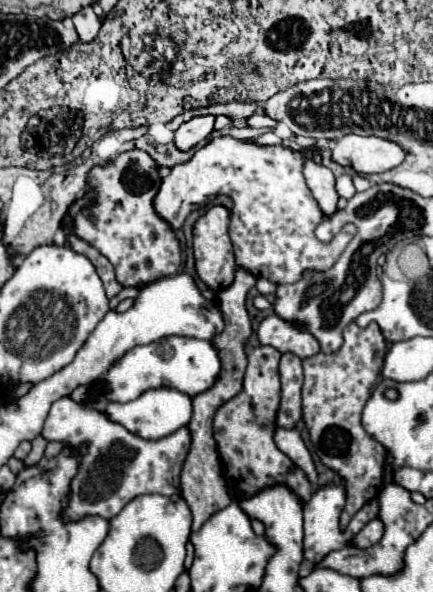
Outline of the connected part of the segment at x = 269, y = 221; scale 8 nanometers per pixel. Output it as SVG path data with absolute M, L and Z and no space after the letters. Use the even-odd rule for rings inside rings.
M216 137L200 147L190 161L172 167L170 175L162 181L154 207L162 219L174 229L180 229L192 211L210 203L210 195L212 199L218 193L228 195L233 203L229 235L234 245L236 265L244 267L254 277L270 279L276 285L296 283L306 269L330 269L354 235L350 223L330 243L322 243L314 235L324 213L310 195L302 175L306 157L320 163L322 151L318 147L292 151L282 145L256 145L254 141Z

